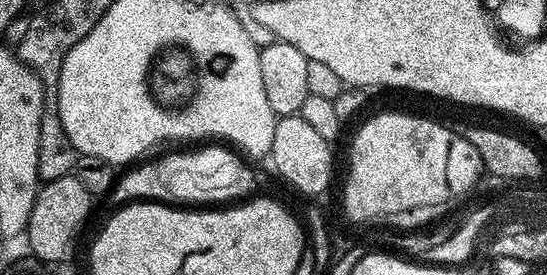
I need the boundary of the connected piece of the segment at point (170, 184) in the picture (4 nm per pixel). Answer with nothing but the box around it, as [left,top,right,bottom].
[109,143,257,207]

